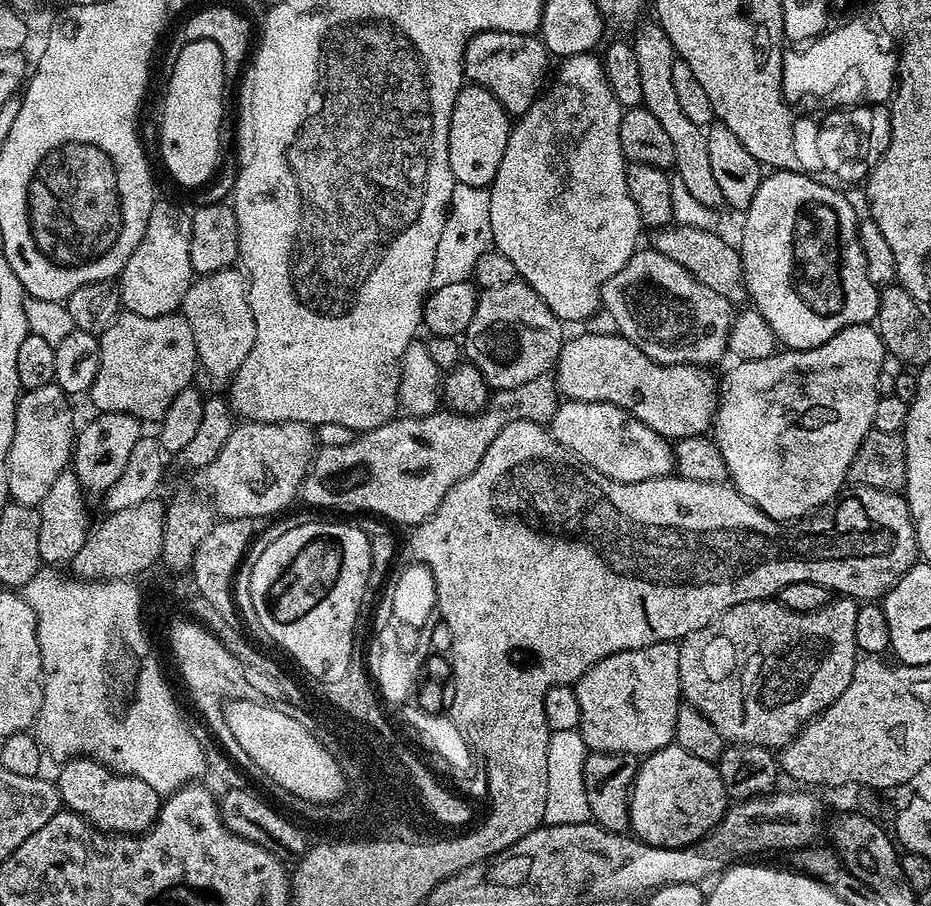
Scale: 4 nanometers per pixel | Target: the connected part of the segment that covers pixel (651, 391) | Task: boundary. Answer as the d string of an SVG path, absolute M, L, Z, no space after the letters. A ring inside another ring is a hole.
M588 332L573 340L571 337L560 349L560 357L554 365L554 387L564 400L602 402L618 406L669 442L687 436L705 435L716 418L718 376L716 380L712 370L698 364L659 364L642 354L638 346L619 334L611 336L608 332Z

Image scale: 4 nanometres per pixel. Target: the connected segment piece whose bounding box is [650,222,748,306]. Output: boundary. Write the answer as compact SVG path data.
M673 222L667 228L657 228L651 235L651 251L670 258L670 262L678 262L678 266L698 278L702 286L710 286L714 294L722 294L722 298L726 298L734 306L743 305L748 300L742 262L735 243L727 244L716 232L707 232L704 228L679 222Z

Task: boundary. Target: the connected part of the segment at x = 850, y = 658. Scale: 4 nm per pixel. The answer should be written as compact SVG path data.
M769 598L742 602L738 606L726 610L720 616L714 617L706 626L694 630L679 641L678 670L680 671L680 691L683 699L704 715L725 741L782 750L802 731L804 725L812 717L819 716L821 712L826 711L836 701L838 694L842 694L842 690L846 690L846 686L850 686L850 678L854 674L854 666L858 659L858 649L854 642L854 618L857 607L857 601L851 598L836 598L829 603L827 608L820 608L817 612L795 612L782 606L779 599Z

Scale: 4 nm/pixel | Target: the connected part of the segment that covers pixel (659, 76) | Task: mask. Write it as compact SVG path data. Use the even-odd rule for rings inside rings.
M641 23L635 29L636 37L630 40L634 50L634 58L638 58L638 74L642 77L642 98L643 107L658 118L658 123L662 125L662 130L666 130L666 135L670 138L674 146L674 176L682 187L688 191L688 196L692 200L697 200L704 208L721 207L724 204L722 190L718 190L718 182L714 179L714 173L710 166L710 146L708 145L708 134L705 129L694 126L690 118L682 111L678 98L674 91L672 78L672 64L676 61L677 54L672 49L670 38L660 29L659 23Z

